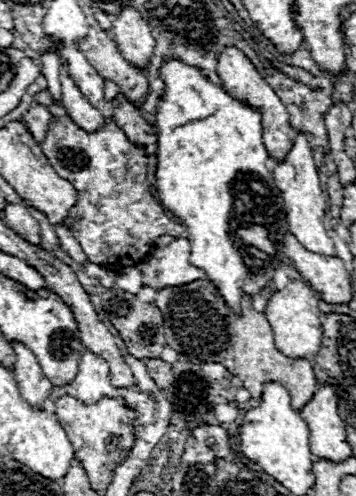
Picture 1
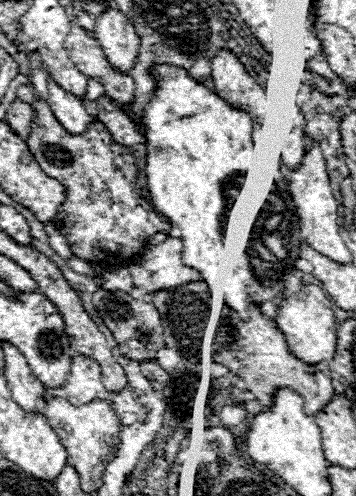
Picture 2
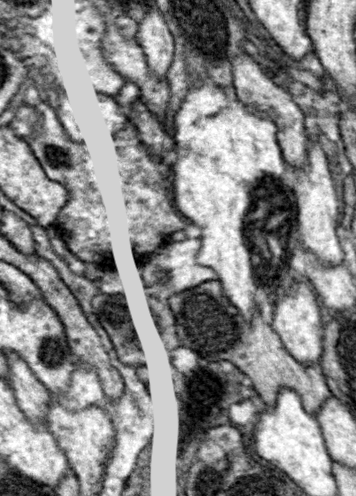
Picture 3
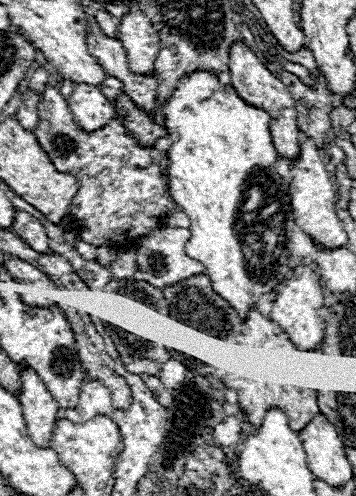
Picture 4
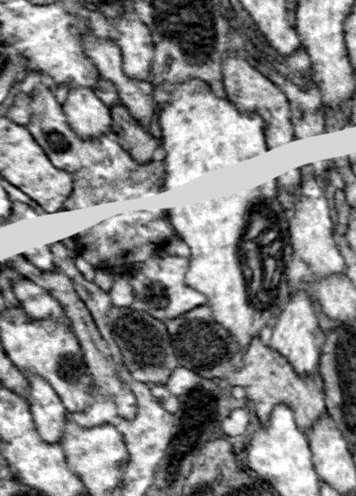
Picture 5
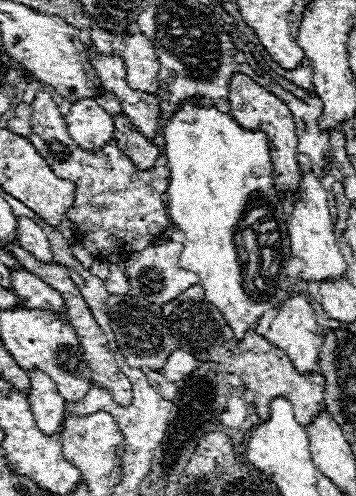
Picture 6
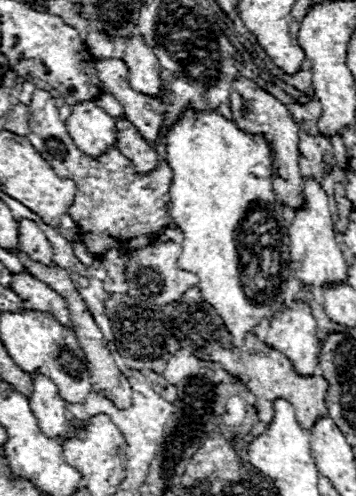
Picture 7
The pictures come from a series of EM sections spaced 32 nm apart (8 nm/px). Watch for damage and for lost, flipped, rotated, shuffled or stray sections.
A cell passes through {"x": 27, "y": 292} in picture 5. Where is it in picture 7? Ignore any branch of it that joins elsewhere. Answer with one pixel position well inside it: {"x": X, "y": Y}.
{"x": 36, "y": 295}

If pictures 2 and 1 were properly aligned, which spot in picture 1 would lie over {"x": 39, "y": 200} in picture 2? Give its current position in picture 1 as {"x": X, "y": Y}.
{"x": 50, "y": 202}

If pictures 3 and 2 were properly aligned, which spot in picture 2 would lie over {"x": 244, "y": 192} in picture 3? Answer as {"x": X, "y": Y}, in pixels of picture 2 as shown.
{"x": 220, "y": 192}

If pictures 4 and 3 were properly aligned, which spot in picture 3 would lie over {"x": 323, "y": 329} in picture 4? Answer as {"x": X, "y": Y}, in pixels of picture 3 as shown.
{"x": 320, "y": 348}

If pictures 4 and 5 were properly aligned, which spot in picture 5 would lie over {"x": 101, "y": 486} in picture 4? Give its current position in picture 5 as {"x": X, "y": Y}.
{"x": 107, "y": 493}

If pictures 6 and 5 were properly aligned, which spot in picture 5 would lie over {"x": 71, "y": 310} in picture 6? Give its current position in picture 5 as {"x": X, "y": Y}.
{"x": 74, "y": 323}

